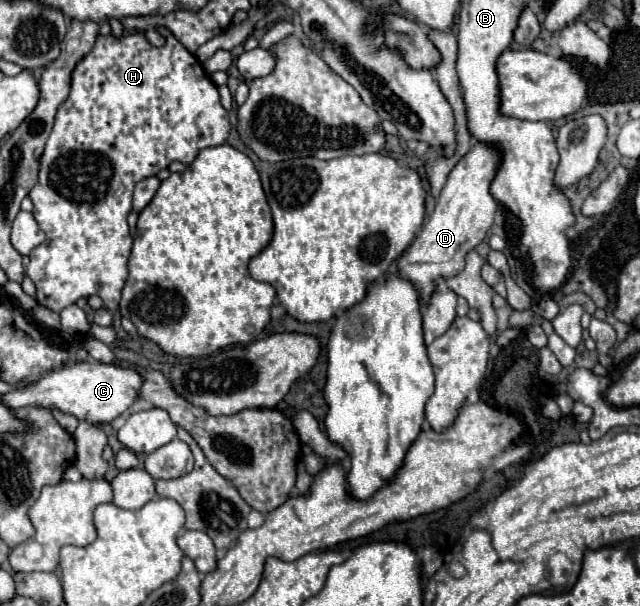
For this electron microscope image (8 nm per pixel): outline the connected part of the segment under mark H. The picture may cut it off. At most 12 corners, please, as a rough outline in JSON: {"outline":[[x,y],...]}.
{"outline":[[100,35],[30,191],[26,275],[116,311],[134,185],[228,139],[174,35]]}

